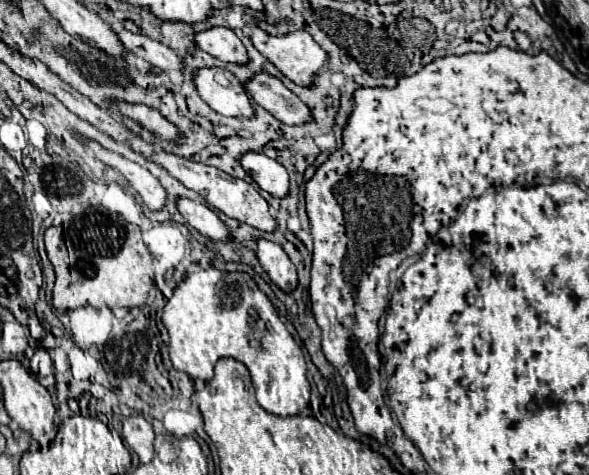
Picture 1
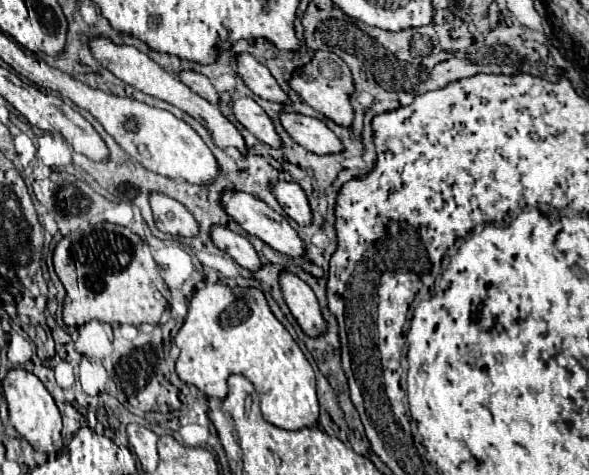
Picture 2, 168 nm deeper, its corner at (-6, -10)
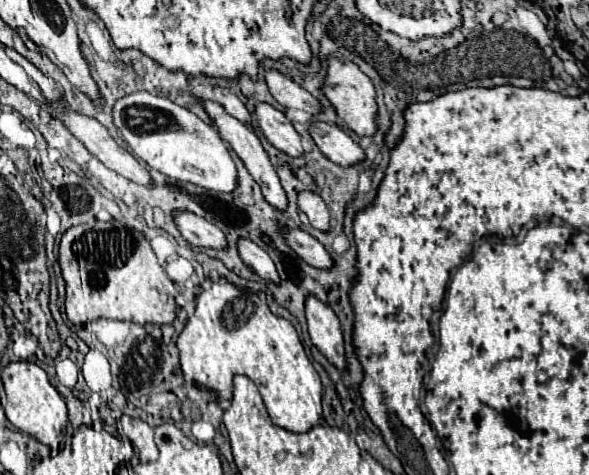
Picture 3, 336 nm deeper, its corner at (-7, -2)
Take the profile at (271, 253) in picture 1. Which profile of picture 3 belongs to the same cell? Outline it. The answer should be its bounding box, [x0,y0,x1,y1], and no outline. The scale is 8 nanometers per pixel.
[306,298,346,370]

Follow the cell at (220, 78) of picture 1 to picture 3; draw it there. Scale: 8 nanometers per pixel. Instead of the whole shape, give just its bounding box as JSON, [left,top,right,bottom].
[254,102,304,156]

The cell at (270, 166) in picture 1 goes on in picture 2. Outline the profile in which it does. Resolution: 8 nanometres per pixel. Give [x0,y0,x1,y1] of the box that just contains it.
[273,182,311,226]

